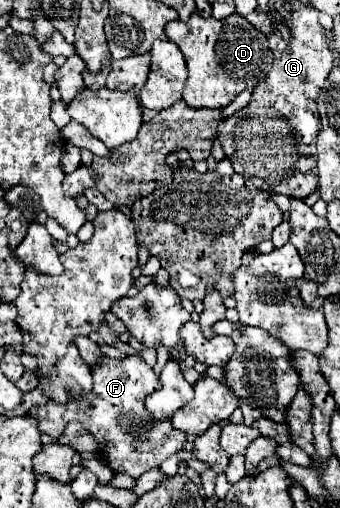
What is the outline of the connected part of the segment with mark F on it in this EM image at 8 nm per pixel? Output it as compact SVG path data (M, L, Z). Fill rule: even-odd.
M103 356L101 364L93 366L91 372L93 390L79 402L61 406L51 400L45 406L29 412L29 416L37 420L37 426L39 430L43 430L43 434L49 434L57 440L63 434L65 426L77 420L97 440L99 452L107 454L103 456L107 466L113 472L129 474L133 478L139 478L147 470L161 466L163 460L183 450L187 436L171 426L171 418L153 420L153 416L145 408L145 398L159 390L161 382L141 356L127 356L125 360L113 360Z

